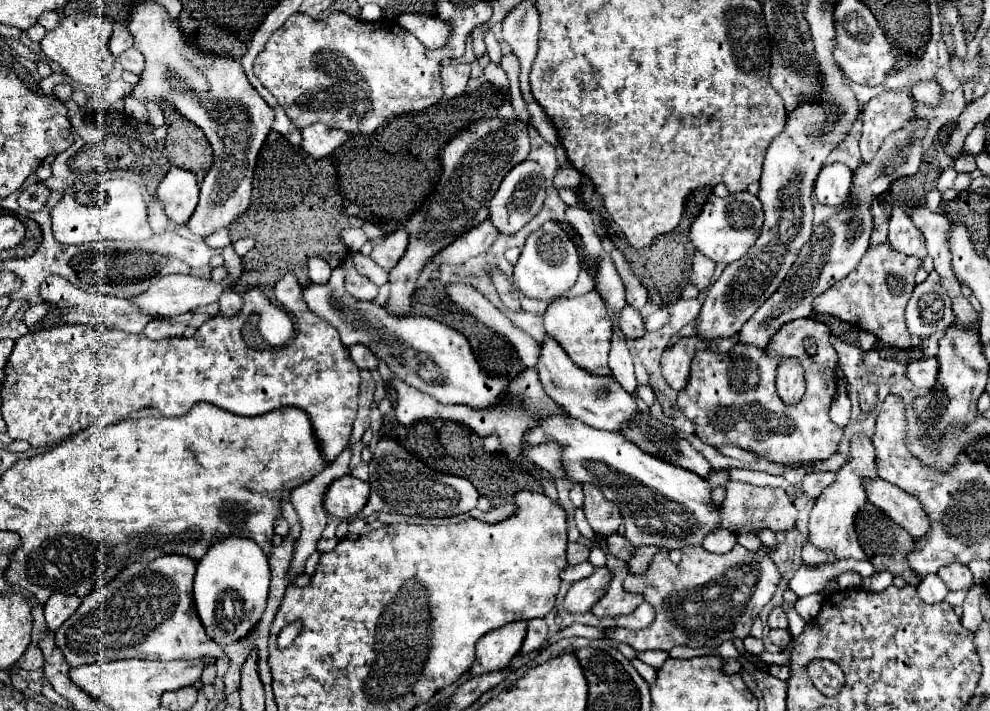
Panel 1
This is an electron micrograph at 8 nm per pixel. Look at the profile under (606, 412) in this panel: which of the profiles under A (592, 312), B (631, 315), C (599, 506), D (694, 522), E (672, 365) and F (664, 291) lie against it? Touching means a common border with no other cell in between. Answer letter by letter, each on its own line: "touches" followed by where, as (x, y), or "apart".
A: touches (573, 361)
B: apart
C: apart
D: touches (591, 425)
E: apart
F: apart

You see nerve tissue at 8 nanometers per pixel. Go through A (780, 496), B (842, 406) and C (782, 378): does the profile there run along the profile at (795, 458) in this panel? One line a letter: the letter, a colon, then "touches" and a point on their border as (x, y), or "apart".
A: apart
B: touches (829, 408)
C: touches (804, 380)

